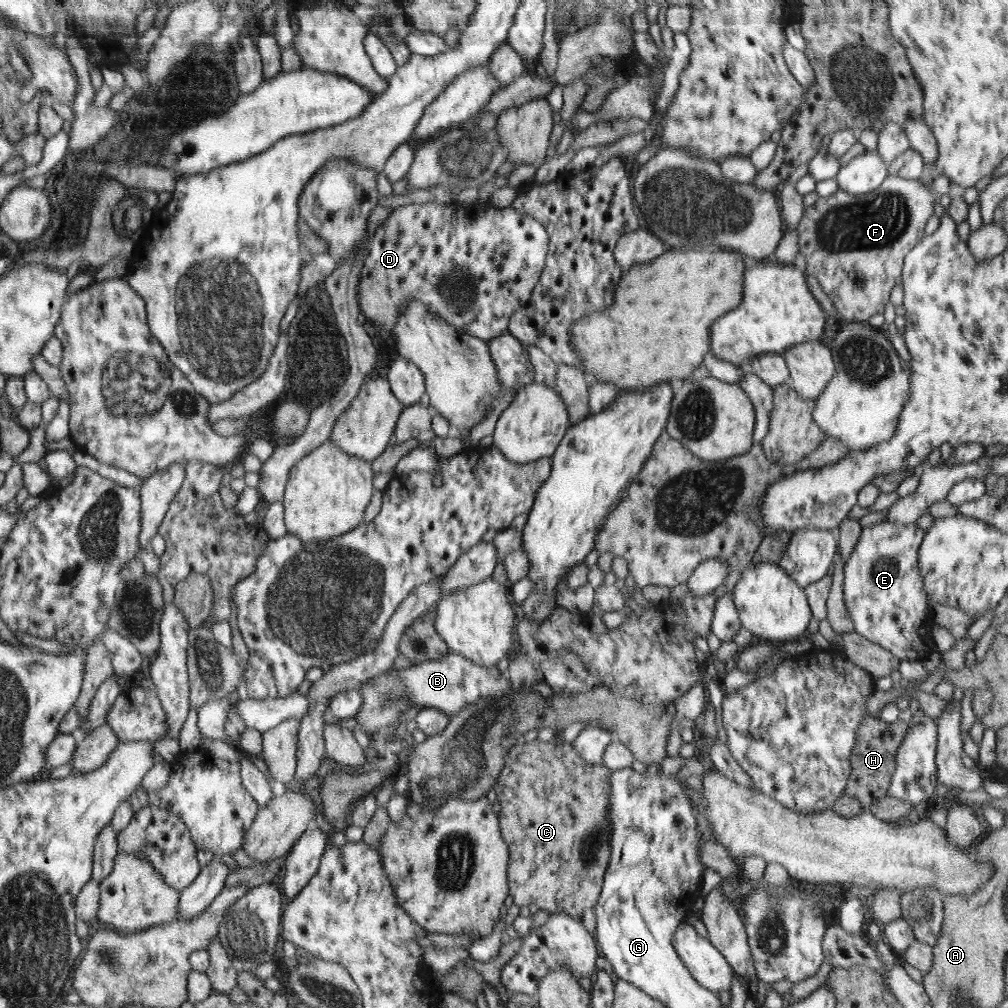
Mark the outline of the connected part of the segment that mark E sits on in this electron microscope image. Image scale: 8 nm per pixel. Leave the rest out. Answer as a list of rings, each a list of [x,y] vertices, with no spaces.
[[[882,521],[881,524],[863,528],[858,543],[843,566],[843,600],[854,631],[890,651],[901,661],[926,659],[936,649],[930,637],[935,623],[928,607],[929,597],[924,589],[924,579],[918,567],[918,550],[925,537],[926,530],[922,530],[916,523]]]

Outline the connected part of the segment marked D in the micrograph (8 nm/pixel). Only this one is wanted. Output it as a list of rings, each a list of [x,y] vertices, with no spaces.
[[[450,202],[449,204],[425,203],[421,205],[412,204],[400,206],[392,209],[387,218],[374,230],[372,242],[368,249],[368,254],[364,258],[364,265],[359,276],[360,291],[358,291],[358,302],[360,308],[361,322],[368,327],[370,335],[376,338],[377,344],[382,342],[395,342],[397,338],[396,328],[398,316],[402,314],[402,308],[410,300],[420,300],[422,304],[426,304],[426,308],[430,308],[430,312],[434,312],[438,316],[442,316],[444,320],[451,325],[461,329],[470,336],[489,341],[497,336],[504,335],[509,330],[509,320],[514,312],[523,310],[528,299],[530,299],[534,286],[540,278],[542,268],[544,268],[544,258],[550,246],[550,237],[548,236],[545,225],[534,218],[533,214],[518,212],[517,209],[510,207],[498,208],[492,204],[462,204],[459,202]]]

